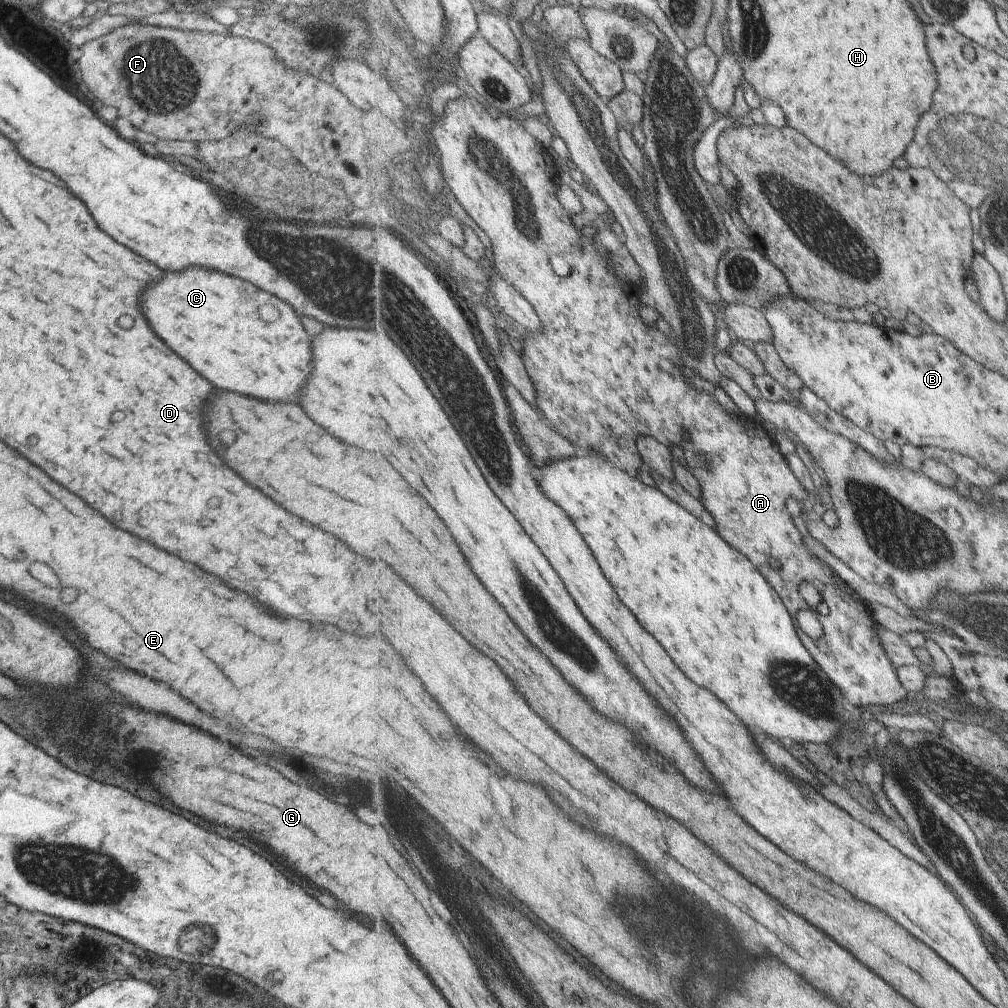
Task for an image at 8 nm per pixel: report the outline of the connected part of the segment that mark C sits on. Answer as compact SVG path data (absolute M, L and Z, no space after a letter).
M183 270L163 272L157 284L151 284L141 294L141 314L149 328L159 336L169 350L185 360L197 374L221 390L239 392L253 398L287 402L295 400L295 392L301 388L309 372L309 336L305 334L299 318L284 300L257 290L241 278L229 274L217 274L215 270Z

